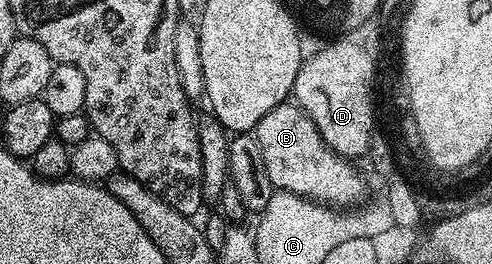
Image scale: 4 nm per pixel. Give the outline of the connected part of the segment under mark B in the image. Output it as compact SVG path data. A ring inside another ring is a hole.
M286 101L271 109L267 117L257 122L255 134L263 153L263 165L267 165L267 177L271 177L276 190L290 191L334 209L349 209L362 202L364 177L350 160L331 150L315 122L296 102Z

